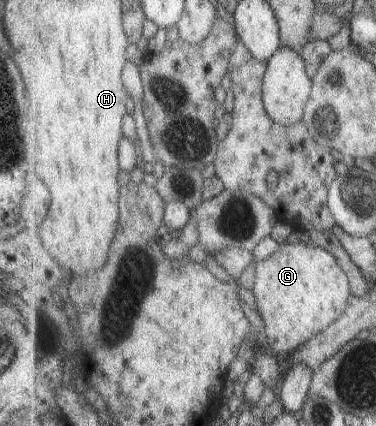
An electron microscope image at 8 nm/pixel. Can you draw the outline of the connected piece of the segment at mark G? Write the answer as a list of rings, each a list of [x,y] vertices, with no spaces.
[[[284,241],[270,257],[257,262],[258,277],[253,291],[265,320],[266,332],[275,352],[294,354],[345,314],[353,296],[351,280],[337,256],[308,243]]]

